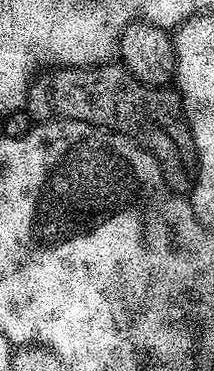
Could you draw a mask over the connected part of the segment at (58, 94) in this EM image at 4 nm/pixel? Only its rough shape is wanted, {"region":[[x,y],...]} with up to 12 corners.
{"region":[[119,62],[50,68],[26,111],[116,132],[175,192],[196,185],[179,91]]}

